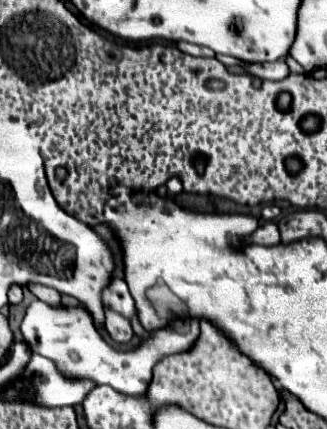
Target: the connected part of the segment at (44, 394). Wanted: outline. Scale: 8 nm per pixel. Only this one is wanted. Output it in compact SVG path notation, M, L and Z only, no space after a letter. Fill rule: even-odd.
M30 356L30 362L20 372L20 378L32 378L34 392L28 392L26 388L20 394L20 400L30 400L32 404L44 406L44 408L62 408L62 406L74 406L84 400L84 396L96 386L90 380L68 380L64 378L52 360L42 356Z

